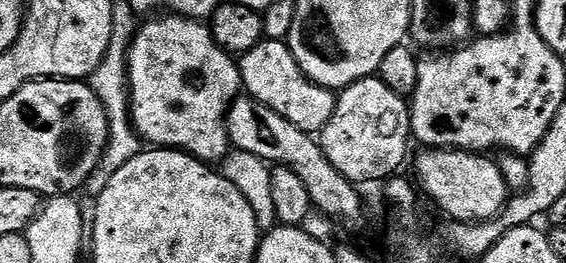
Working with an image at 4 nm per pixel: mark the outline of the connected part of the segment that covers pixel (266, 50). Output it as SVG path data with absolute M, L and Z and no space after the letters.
M262 39L256 46L252 46L252 50L241 53L240 67L242 86L248 93L249 99L264 102L264 106L276 110L276 114L280 114L280 118L288 118L288 122L292 122L292 126L300 126L300 130L305 132L318 134L321 133L324 126L328 126L328 118L332 118L332 114L336 110L338 97L331 89L321 88L319 84L312 82L302 73L286 40Z

